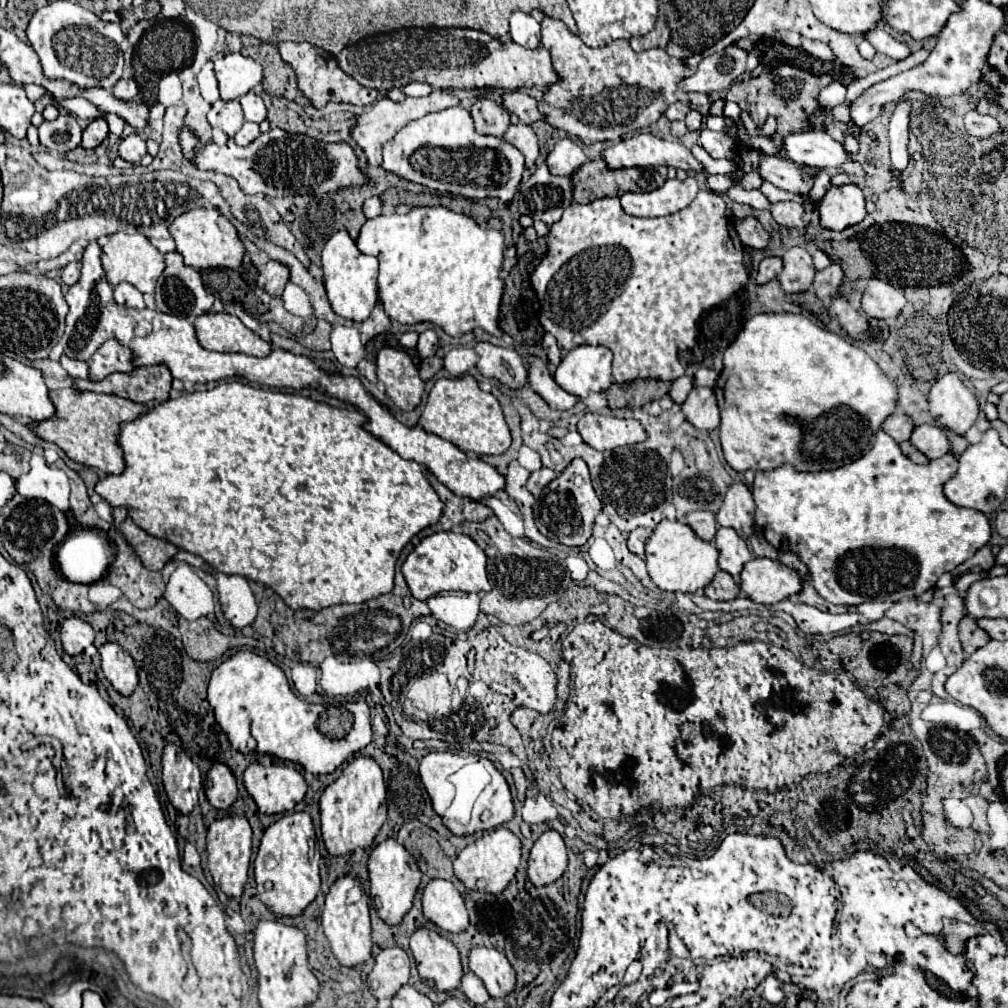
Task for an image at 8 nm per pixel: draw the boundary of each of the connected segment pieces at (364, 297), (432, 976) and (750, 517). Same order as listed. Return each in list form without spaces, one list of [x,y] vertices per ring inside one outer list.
[[[346,229],[334,233],[322,249],[322,269],[324,269],[324,287],[336,315],[350,321],[368,319],[370,311],[378,301],[378,259],[362,255]]]
[[[418,927],[410,937],[410,951],[420,977],[432,981],[438,991],[452,991],[460,985],[462,963],[450,939],[444,939],[432,929]]]
[[[736,481],[728,487],[724,503],[716,513],[716,521],[722,527],[732,527],[740,537],[748,539],[754,533],[755,502],[746,483]]]

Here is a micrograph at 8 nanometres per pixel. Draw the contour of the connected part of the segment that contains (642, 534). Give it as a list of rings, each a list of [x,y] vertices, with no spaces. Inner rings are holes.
[[[644,527],[634,529],[634,531],[630,533],[630,537],[628,537],[628,549],[630,549],[632,553],[636,553],[638,557],[644,557],[644,547],[646,547],[650,535],[652,535],[650,529],[644,529]]]

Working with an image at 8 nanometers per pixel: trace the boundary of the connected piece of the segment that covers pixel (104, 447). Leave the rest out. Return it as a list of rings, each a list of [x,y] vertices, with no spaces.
[[[74,387],[50,391],[50,399],[56,405],[56,417],[52,421],[36,423],[34,433],[46,441],[56,443],[74,463],[84,467],[96,467],[106,475],[120,475],[126,469],[124,451],[118,443],[120,425],[138,419],[148,413],[148,405],[140,405],[116,395],[76,391]]]

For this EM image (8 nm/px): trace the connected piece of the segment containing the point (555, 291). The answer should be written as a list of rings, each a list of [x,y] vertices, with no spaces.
[[[700,191],[694,197],[694,201],[688,207],[680,209],[678,213],[672,213],[672,215],[666,215],[666,217],[652,217],[652,219],[642,219],[642,217],[628,215],[622,209],[618,197],[598,199],[598,201],[588,203],[588,205],[572,203],[564,211],[562,219],[556,225],[550,227],[550,233],[548,233],[548,239],[550,239],[548,253],[540,261],[540,265],[534,269],[532,277],[530,277],[532,285],[534,285],[534,291],[536,291],[538,299],[540,299],[540,325],[548,333],[552,333],[556,337],[560,347],[564,347],[568,351],[578,347],[578,345],[604,345],[604,347],[612,349],[612,353],[614,353],[612,375],[614,375],[616,383],[632,381],[636,377],[640,377],[640,379],[644,379],[644,377],[660,377],[662,381],[666,381],[666,379],[672,381],[676,377],[682,377],[684,375],[684,365],[678,359],[678,351],[696,345],[699,335],[696,323],[698,323],[704,312],[716,307],[718,303],[726,301],[732,293],[736,293],[740,287],[744,287],[748,283],[748,273],[746,273],[744,263],[742,263],[744,247],[742,247],[742,243],[738,239],[736,229],[732,227],[730,219],[724,213],[726,213],[726,203],[714,191]]]

